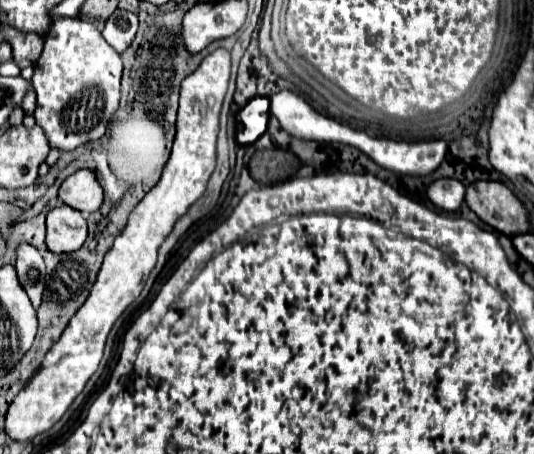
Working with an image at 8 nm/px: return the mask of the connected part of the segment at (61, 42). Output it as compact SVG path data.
M80 18L54 20L54 26L50 28L50 34L44 40L44 50L34 66L34 76L32 76L32 86L38 98L34 118L36 124L46 132L50 148L68 152L68 150L76 150L86 142L96 142L106 134L108 124L112 122L118 110L120 76L122 76L122 60L118 52L110 48L110 44L102 38L102 34L96 30L92 22Z

